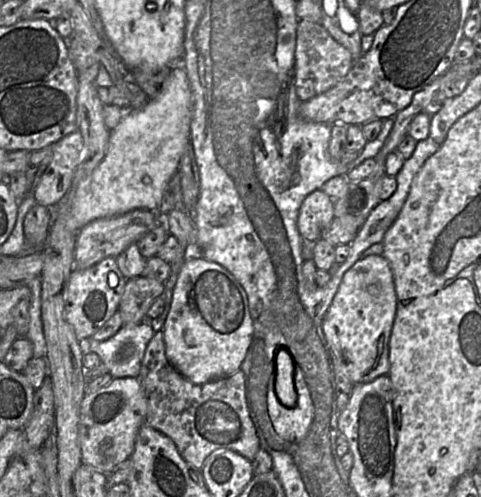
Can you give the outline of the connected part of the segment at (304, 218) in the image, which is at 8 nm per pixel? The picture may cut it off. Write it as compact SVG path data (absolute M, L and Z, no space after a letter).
M321 189L310 193L302 202L297 228L305 242L315 243L334 219L334 199Z

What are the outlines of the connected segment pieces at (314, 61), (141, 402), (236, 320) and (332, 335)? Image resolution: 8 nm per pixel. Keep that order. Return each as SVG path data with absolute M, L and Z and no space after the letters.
M299 20L296 30L294 88L301 102L320 95L342 80L354 65L348 49L339 44L320 24Z
M113 378L106 386L96 392L88 392L81 404L79 419L79 442L82 463L102 473L111 473L121 462L129 459L134 451L138 431L145 423L147 400L138 378Z
M204 258L185 260L162 328L169 363L194 384L229 376L240 369L254 327L245 290L221 265Z
M383 255L360 258L345 272L322 322L333 363L353 384L388 375L390 336L396 313L397 293L389 261Z

